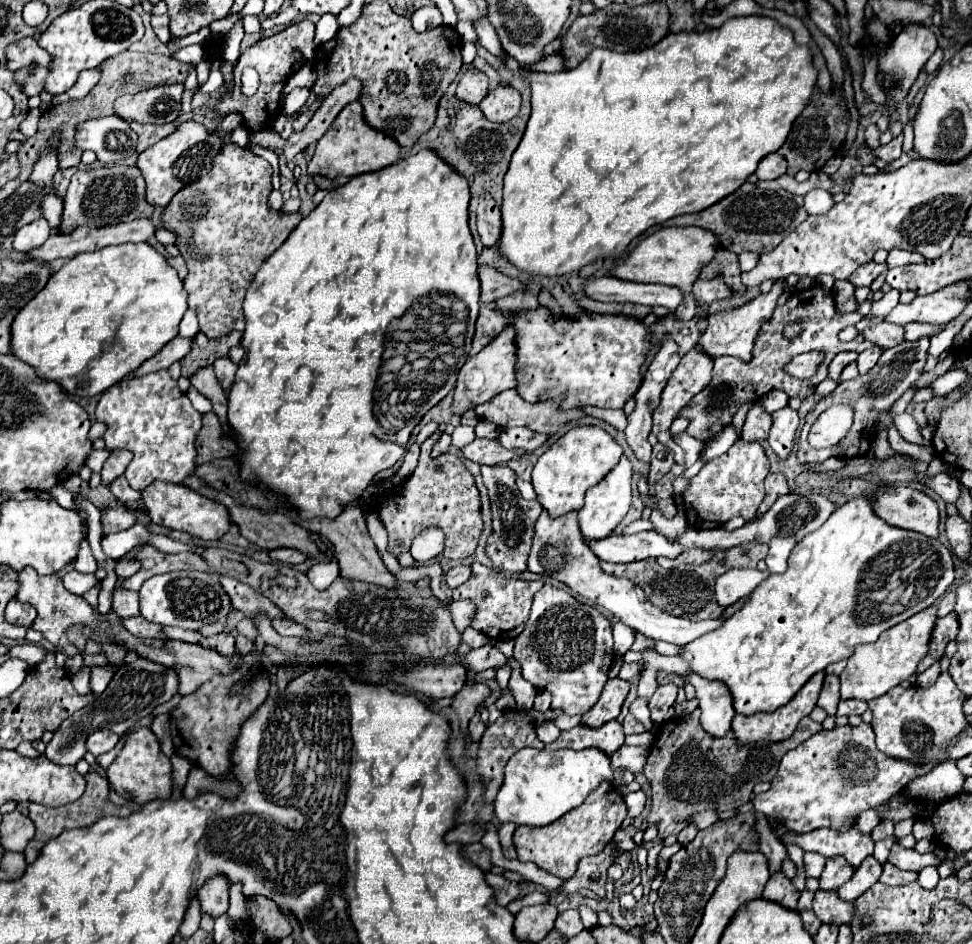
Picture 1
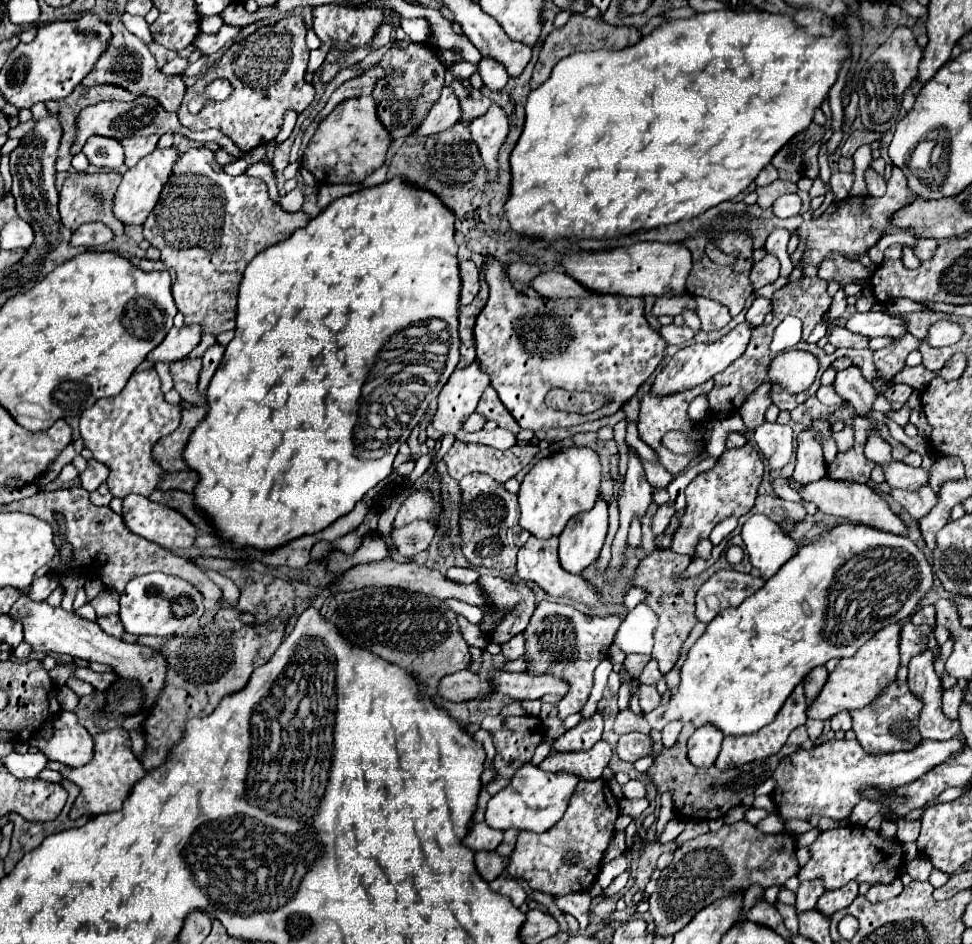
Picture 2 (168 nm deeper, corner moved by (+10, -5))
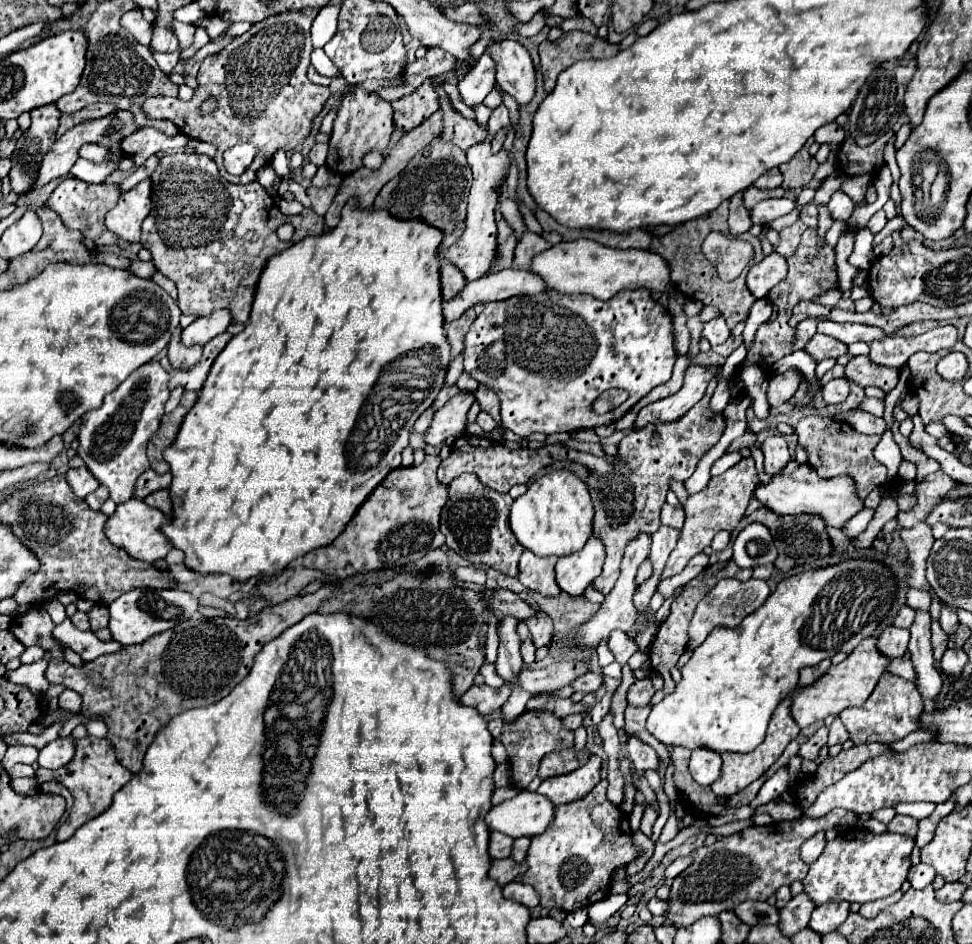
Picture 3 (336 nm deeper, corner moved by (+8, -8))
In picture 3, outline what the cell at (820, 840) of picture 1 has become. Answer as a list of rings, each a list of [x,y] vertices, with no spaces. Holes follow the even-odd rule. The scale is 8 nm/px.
[[[852,828],[850,832],[838,834],[834,840],[826,842],[824,852],[816,862],[810,864],[806,878],[802,880],[804,892],[816,906],[826,902],[872,902],[886,898],[900,890],[910,870],[910,854],[914,840],[904,834],[872,834],[864,828]]]

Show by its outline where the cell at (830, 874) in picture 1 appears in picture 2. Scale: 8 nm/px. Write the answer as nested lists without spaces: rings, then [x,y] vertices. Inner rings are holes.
[[[820,879],[804,881],[796,893],[796,911],[802,913],[814,909],[822,893],[824,893],[824,883],[820,883]]]

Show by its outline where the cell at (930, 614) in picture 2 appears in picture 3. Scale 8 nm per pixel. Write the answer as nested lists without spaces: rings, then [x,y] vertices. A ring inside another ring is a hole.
[[[902,606],[898,610],[898,614],[894,616],[894,620],[890,622],[890,626],[898,626],[898,628],[910,628],[914,622],[914,608],[910,606]]]

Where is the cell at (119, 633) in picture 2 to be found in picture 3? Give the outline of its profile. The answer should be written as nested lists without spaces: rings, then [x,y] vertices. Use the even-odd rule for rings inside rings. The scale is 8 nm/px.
[[[96,604],[94,608],[88,610],[88,620],[90,620],[92,630],[106,628],[106,624],[108,624],[108,608],[102,606],[102,604]]]

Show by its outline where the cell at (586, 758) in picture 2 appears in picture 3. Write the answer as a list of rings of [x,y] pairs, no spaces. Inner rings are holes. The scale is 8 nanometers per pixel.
[[[590,756],[590,760],[578,770],[558,778],[544,780],[538,786],[538,794],[546,794],[546,798],[550,798],[554,806],[558,806],[584,798],[598,782],[600,782],[600,758]]]

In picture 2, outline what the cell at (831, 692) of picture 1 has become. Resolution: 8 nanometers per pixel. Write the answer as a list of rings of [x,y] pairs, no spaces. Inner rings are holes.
[[[816,667],[816,669],[812,669],[812,671],[806,675],[804,687],[806,687],[806,699],[808,699],[810,703],[816,699],[816,695],[820,695],[820,689],[824,687],[826,679],[828,679],[826,667]]]

